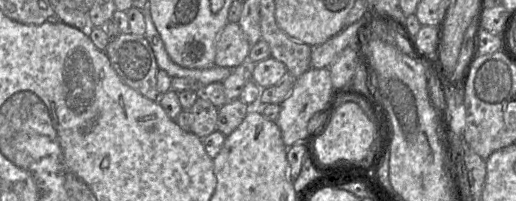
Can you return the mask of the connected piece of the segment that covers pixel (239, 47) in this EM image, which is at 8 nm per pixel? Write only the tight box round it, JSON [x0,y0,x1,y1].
[214,22,251,68]

